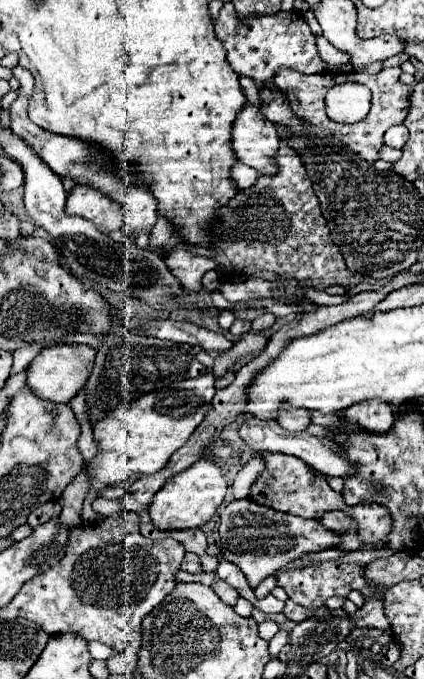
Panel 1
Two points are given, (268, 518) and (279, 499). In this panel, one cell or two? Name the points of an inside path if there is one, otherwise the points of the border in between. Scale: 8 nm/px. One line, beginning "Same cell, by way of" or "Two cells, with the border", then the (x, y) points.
Two cells, with the border (249, 496), (256, 503), (276, 509), (276, 511), (319, 520)

